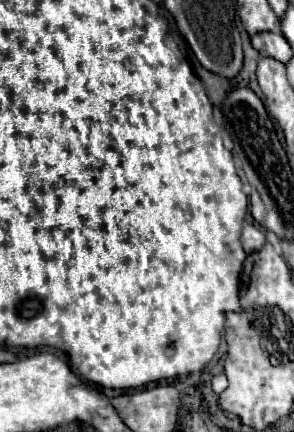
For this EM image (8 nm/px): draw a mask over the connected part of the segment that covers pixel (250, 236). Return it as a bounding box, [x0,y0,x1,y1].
[241,224,265,254]

